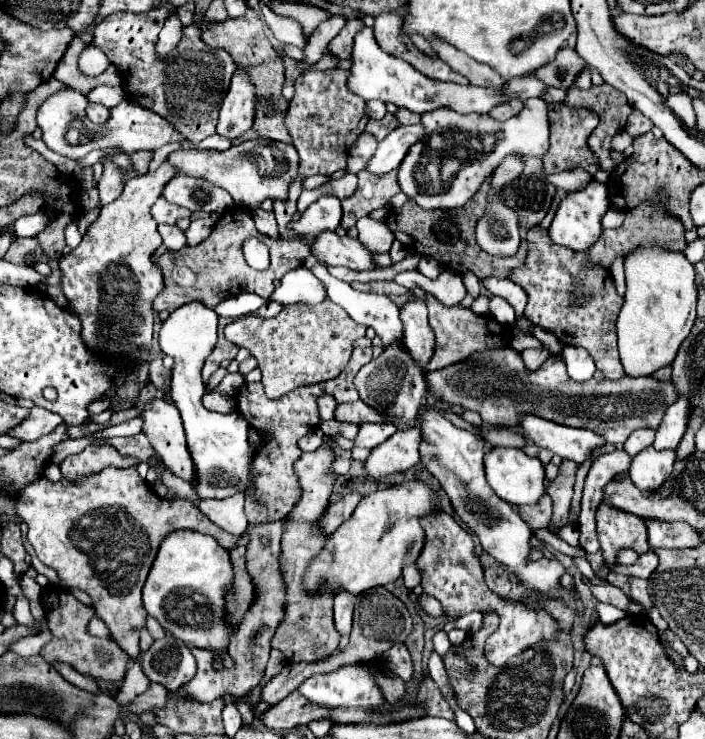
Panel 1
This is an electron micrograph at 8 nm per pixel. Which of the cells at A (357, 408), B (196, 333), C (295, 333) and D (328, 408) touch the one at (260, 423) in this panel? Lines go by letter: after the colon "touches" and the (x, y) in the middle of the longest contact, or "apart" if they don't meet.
A: touches (349, 402)
B: touches (250, 477)
C: touches (306, 385)
D: touches (318, 405)

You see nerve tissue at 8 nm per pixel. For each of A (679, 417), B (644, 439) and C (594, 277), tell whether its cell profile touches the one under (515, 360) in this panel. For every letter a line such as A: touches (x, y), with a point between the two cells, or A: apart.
A: touches (665, 412)
B: touches (638, 428)
C: touches (614, 380)

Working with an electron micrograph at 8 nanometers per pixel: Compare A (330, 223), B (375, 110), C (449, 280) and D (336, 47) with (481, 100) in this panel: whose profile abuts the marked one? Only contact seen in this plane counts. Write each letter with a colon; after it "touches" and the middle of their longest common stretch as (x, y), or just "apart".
A: apart
B: touches (376, 99)
C: apart
D: touches (353, 41)

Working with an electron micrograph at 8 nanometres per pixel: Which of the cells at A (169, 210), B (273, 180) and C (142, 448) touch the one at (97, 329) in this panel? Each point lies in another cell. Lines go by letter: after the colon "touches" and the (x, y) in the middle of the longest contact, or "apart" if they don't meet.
A: touches (150, 211)
B: touches (170, 166)
C: apart

